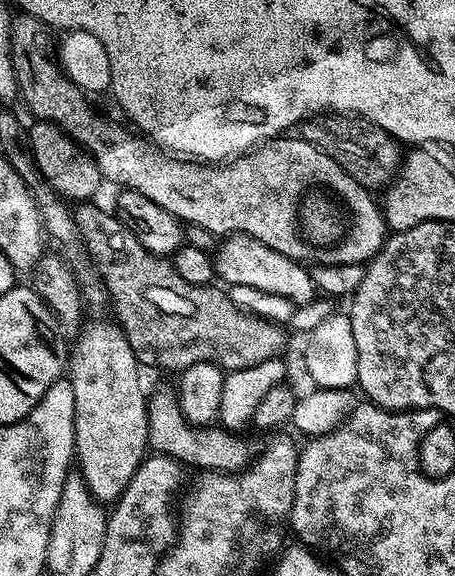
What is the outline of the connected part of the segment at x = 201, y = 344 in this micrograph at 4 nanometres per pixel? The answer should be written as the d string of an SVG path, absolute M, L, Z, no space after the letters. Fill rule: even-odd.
M92 200L81 201L77 205L80 207L72 210L72 220L76 225L79 241L82 246L84 242L85 252L92 257L92 262L104 281L104 290L116 309L115 321L126 336L137 362L155 366L164 372L179 372L198 362L214 362L221 370L229 372L250 368L284 354L285 327L281 323L273 322L271 318L260 318L259 315L244 310L234 301L231 293L219 285L199 286L182 280L167 257L152 254L142 248L134 232L116 214L114 216L110 211L95 206L96 204Z

